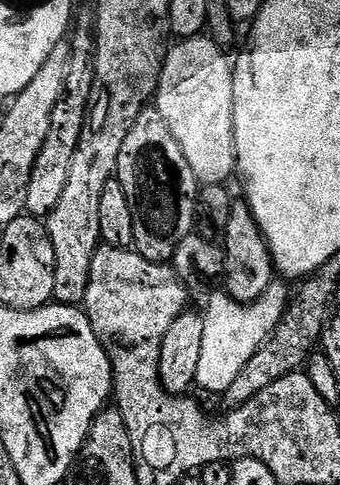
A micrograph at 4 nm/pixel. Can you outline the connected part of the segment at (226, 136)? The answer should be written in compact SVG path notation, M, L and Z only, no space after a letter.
M209 36L188 38L174 45L169 47L166 63L162 65L156 108L160 116L164 116L164 124L168 124L168 132L176 136L176 144L180 144L180 152L184 152L184 160L188 160L188 168L192 168L198 183L221 186L229 183L230 177L235 177L238 164L234 135L234 67L227 51Z

